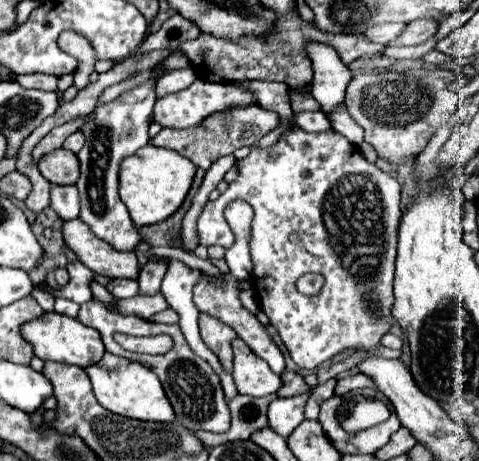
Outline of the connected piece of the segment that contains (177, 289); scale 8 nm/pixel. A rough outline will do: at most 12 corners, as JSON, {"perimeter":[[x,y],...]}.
{"perimeter":[[171,260],[161,284],[179,326],[197,356],[221,378],[225,398],[237,396],[231,372],[207,352],[197,326],[193,288],[201,270]]}

